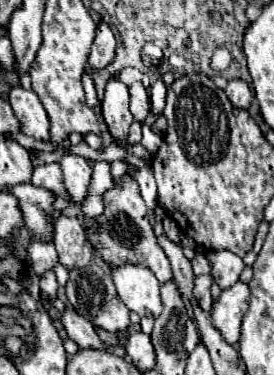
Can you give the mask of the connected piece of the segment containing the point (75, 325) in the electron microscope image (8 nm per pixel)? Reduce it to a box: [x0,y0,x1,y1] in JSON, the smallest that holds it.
[61,306,111,350]

